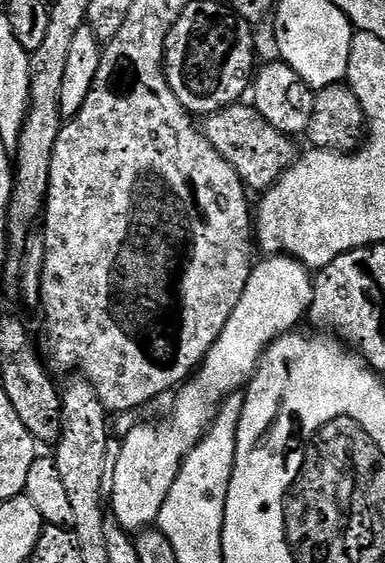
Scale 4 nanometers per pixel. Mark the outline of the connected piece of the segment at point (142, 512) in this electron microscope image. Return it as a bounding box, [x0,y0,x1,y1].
[110,256,313,534]

